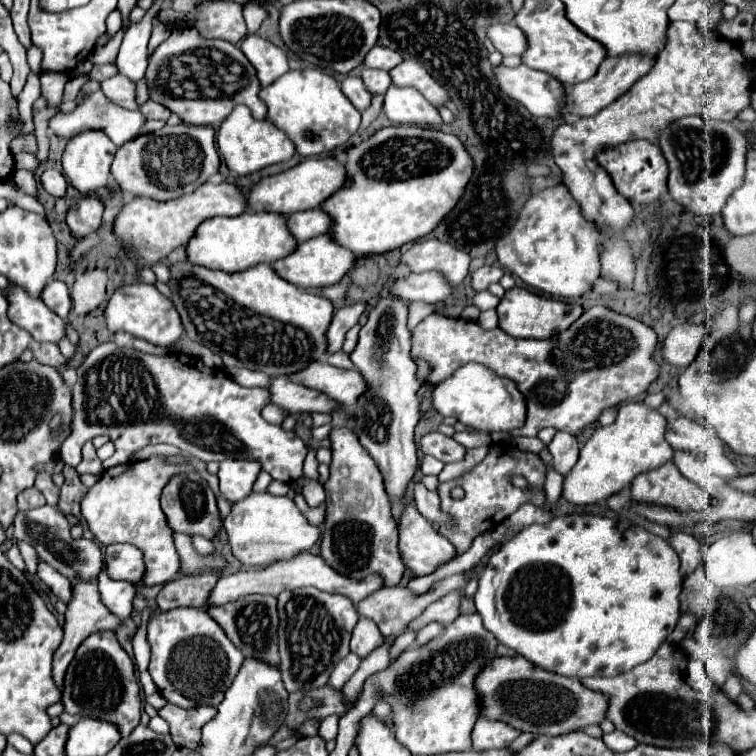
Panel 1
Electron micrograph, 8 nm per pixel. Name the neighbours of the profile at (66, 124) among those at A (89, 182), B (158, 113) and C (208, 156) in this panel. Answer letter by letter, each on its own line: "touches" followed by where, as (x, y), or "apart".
A: touches (96, 130)
B: touches (142, 113)
C: touches (129, 140)

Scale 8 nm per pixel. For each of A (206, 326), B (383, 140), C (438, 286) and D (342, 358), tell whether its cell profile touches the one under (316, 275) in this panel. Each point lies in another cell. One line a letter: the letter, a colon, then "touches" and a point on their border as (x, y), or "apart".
A: touches (290, 281)
B: touches (343, 246)
C: apart
D: apart

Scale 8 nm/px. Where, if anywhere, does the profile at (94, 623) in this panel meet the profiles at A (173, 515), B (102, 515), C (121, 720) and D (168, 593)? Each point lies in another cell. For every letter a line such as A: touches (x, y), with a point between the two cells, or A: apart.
A: apart
B: apart
C: touches (78, 647)
D: apart

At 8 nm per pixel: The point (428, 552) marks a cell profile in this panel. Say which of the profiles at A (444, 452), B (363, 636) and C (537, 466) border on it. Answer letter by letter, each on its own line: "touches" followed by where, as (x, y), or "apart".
A: apart
B: apart
C: touches (451, 543)

